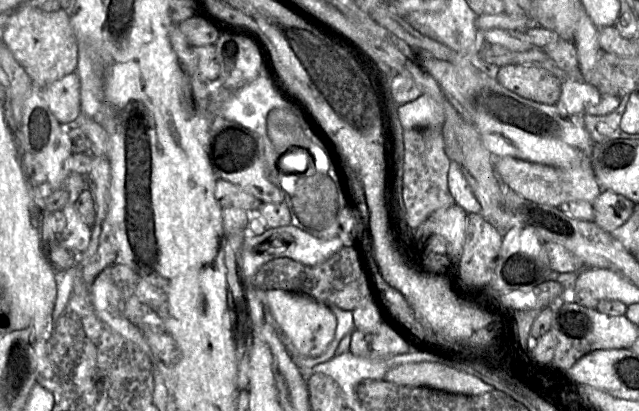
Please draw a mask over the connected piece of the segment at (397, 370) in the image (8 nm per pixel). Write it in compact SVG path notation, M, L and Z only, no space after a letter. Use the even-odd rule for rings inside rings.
M438 362L406 363L388 370L385 380L411 387L428 387L462 395L491 392L494 387L479 377Z

